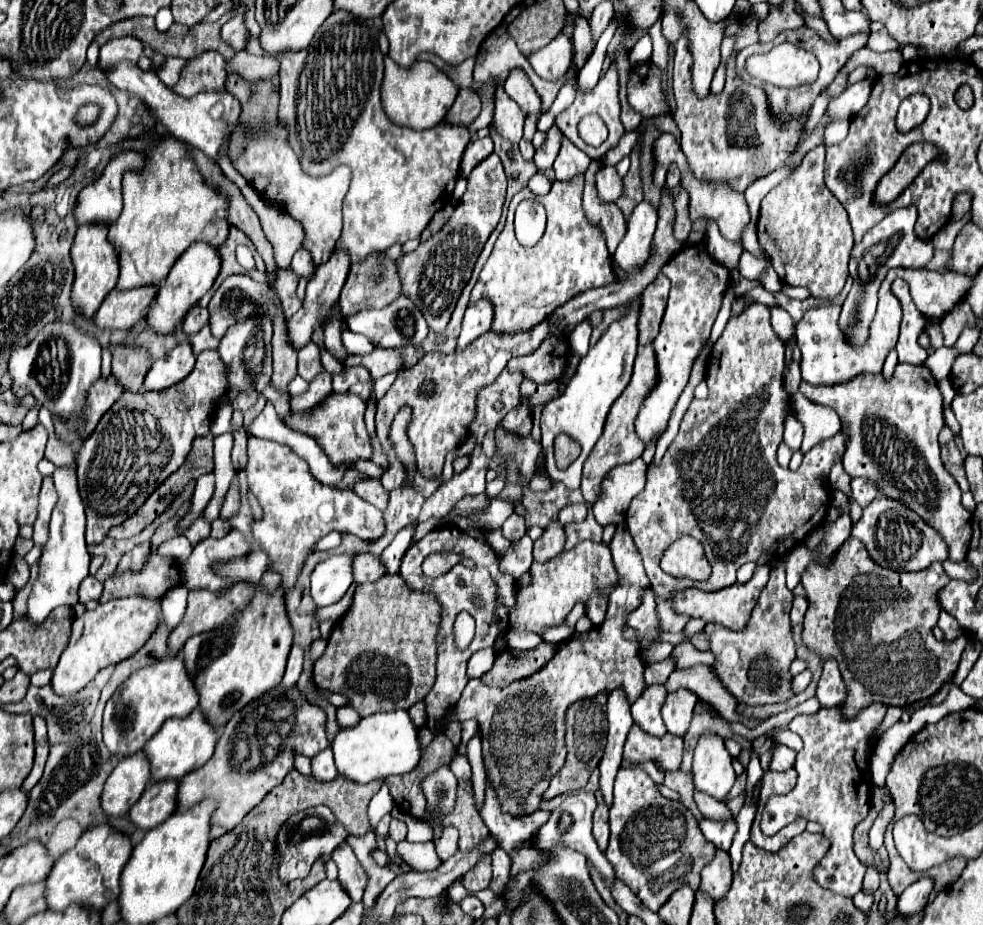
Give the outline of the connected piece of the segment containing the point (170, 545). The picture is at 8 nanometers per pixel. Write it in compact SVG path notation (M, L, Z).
M184 536L175 537L159 546L157 552L163 556L173 557L184 562L193 551L193 546Z

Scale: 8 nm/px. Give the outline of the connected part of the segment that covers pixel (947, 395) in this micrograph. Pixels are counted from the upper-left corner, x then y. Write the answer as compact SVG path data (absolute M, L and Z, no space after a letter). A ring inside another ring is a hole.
M942 378L942 380L938 382L938 388L940 388L942 396L944 396L944 408L950 408L950 404L952 404L952 400L954 400L954 394L956 394L950 378Z

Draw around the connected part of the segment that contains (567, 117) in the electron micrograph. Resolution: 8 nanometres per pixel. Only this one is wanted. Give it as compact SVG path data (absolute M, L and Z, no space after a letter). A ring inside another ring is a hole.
M610 66L608 72L604 74L604 78L600 78L600 82L594 86L592 92L588 92L588 94L578 94L576 100L574 100L574 104L572 104L568 110L564 110L564 112L556 118L556 124L558 124L558 128L560 128L564 134L568 134L568 138L570 138L580 150L584 150L592 160L600 160L610 148L614 148L614 146L618 144L618 140L622 138L622 134L624 134L624 126L622 126L622 122L620 122L620 108L618 108L618 78L616 78L616 68ZM586 114L598 114L598 116L606 122L606 126L608 126L608 132L610 132L610 134L608 134L608 140L606 140L604 144L600 144L598 148L588 146L588 144L580 138L580 134L578 134L578 122L580 122Z

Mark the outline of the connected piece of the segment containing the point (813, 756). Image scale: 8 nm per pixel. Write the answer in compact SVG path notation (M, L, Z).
M870 704L854 720L842 720L838 708L820 708L816 714L798 714L790 722L790 730L800 734L804 748L796 756L798 784L792 794L772 796L762 814L762 828L773 836L796 818L814 820L822 826L822 834L830 840L830 850L822 864L814 868L814 880L836 894L854 896L862 888L866 866L852 850L854 826L868 816L870 810L870 758L876 746L876 730L886 714L886 704Z

